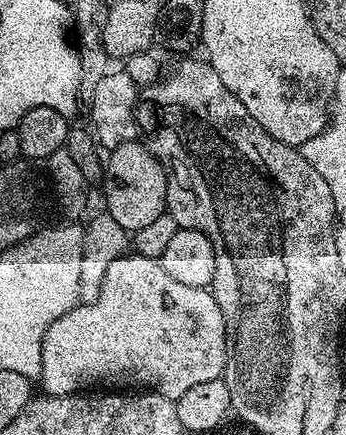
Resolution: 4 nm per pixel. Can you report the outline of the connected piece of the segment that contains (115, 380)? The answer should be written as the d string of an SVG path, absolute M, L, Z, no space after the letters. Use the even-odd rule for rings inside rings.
M126 253L113 261L103 277L102 287L99 289L99 297L94 303L81 303L72 307L63 317L59 317L47 329L47 333L41 342L41 377L40 386L45 386L44 394L51 395L75 395L86 389L97 389L102 383L105 389L144 389L146 392L162 395L176 401L192 389L194 385L203 385L203 381L215 381L225 374L225 363L229 360L229 342L225 339L225 318L212 290L203 287L182 285L175 281L175 277L167 274L167 269L156 259L141 256L136 253Z

